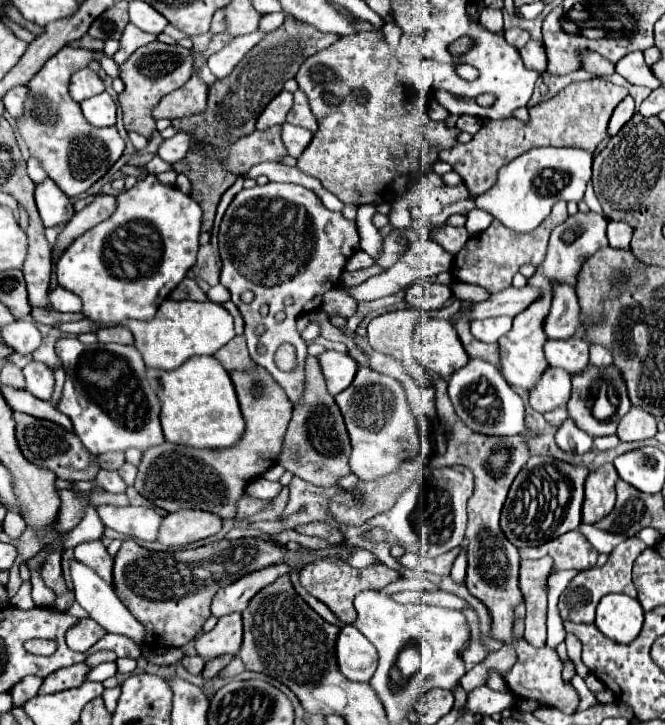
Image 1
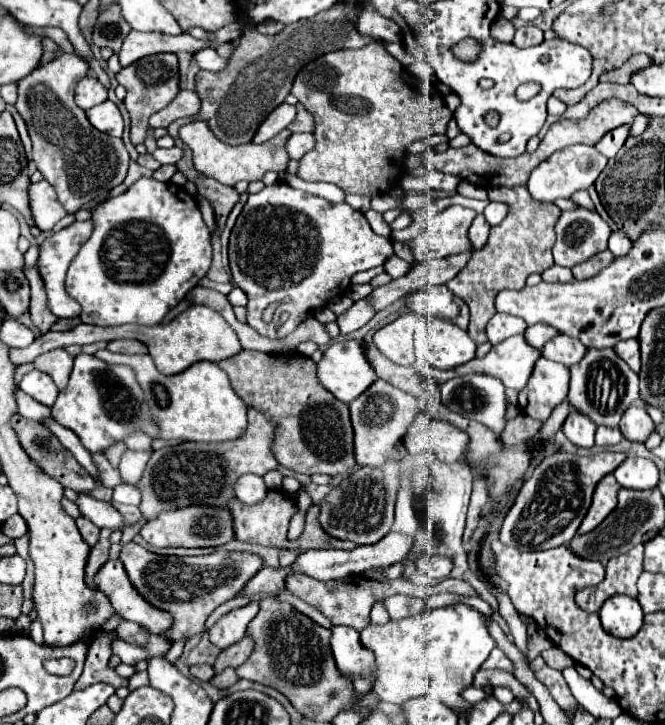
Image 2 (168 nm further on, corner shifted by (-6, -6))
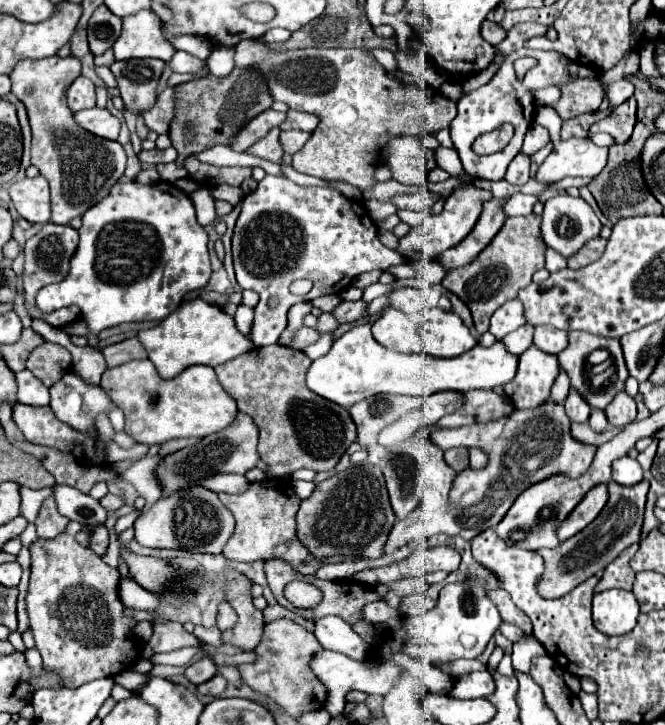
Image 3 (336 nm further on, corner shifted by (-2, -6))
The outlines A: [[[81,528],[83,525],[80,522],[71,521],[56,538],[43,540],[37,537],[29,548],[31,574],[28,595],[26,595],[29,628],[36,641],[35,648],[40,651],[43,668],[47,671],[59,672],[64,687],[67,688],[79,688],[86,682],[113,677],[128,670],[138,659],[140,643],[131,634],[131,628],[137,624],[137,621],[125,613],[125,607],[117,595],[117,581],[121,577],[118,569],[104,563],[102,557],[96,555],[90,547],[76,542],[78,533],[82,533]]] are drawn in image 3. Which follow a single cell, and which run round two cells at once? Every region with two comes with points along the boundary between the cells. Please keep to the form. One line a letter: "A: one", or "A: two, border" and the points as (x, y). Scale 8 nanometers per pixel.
A: one

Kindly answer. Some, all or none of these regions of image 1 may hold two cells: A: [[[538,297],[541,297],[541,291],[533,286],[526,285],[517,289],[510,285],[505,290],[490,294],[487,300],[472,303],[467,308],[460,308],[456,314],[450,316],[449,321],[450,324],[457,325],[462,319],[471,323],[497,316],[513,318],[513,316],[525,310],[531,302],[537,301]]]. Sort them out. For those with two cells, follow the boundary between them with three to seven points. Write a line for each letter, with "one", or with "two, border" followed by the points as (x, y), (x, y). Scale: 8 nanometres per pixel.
A: one

